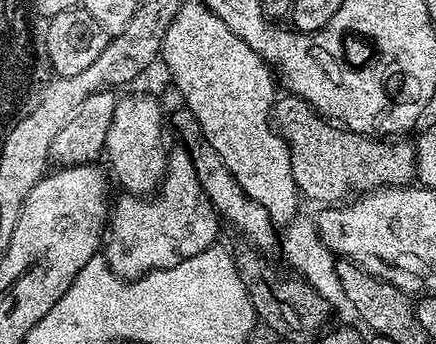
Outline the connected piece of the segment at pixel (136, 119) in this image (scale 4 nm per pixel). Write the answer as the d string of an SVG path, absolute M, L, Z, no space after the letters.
M126 94L118 98L108 136L105 137L105 157L122 188L127 193L144 196L161 185L168 165L163 153L162 108L150 94Z

